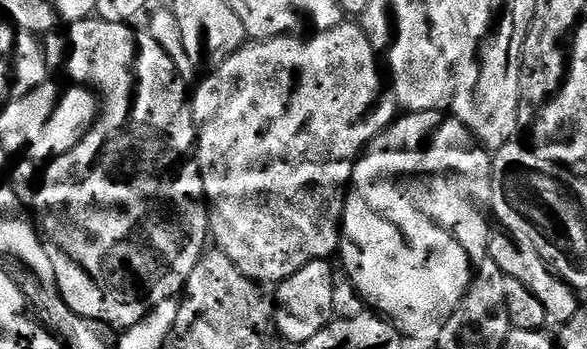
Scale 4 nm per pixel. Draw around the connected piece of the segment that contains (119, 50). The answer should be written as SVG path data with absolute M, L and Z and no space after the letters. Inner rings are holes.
M98 17L79 19L70 24L71 39L67 35L51 33L46 36L45 50L47 65L51 69L60 67L71 78L70 82L82 85L97 93L99 101L99 118L94 125L69 149L69 153L61 153L56 159L50 160L42 168L39 192L35 198L33 219L37 224L37 230L43 236L45 253L49 253L49 261L53 261L53 273L57 277L57 289L73 309L81 317L89 321L104 323L112 329L126 329L137 325L152 311L161 301L176 298L187 286L189 273L197 269L197 261L205 254L205 248L209 243L209 208L207 194L203 188L203 178L199 175L199 160L197 158L197 132L195 130L195 114L191 111L189 98L189 85L177 73L169 53L153 41L153 37L146 30L134 31L131 23L114 23Z

